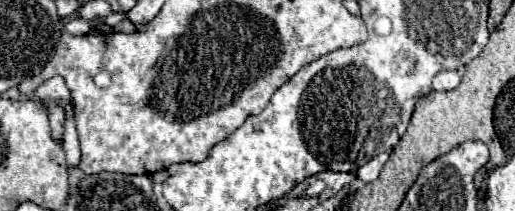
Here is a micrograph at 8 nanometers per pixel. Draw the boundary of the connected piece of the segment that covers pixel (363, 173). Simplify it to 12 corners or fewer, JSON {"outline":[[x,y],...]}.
{"outline":[[390,152],[374,156],[356,170],[364,182],[374,182]]}

